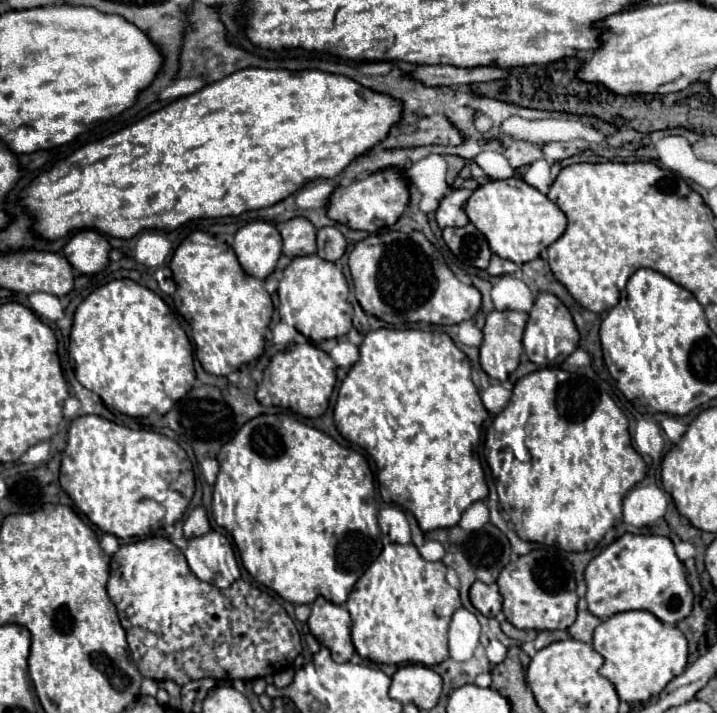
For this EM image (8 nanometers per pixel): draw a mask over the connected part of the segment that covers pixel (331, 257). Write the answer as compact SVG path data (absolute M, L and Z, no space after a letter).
M326 226L318 230L318 256L328 260L328 262L336 262L342 258L342 254L346 252L346 238L342 236L342 232L334 226Z

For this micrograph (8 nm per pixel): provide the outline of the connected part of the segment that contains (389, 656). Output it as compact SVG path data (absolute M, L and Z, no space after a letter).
M388 544L370 568L360 576L348 596L346 608L352 616L354 628L364 636L368 658L376 664L424 664L434 666L448 658L448 624L452 614L462 606L460 594L446 582L446 566L442 562L428 562L420 556L414 544Z

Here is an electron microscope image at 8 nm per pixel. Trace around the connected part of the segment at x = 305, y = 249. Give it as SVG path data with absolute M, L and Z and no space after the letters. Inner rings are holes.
M292 218L288 222L280 224L280 234L284 248L282 252L288 258L306 256L316 252L316 228L306 218Z

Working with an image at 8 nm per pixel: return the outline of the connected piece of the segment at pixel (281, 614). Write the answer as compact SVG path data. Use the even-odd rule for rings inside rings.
M152 536L120 546L110 562L108 594L118 610L118 618L128 636L128 648L134 664L144 678L156 682L174 680L186 684L200 678L214 680L254 680L276 674L292 666L300 654L300 634L286 614L284 606L260 588L244 580L236 580L230 588L220 590L198 580L186 564L184 554L164 536Z

